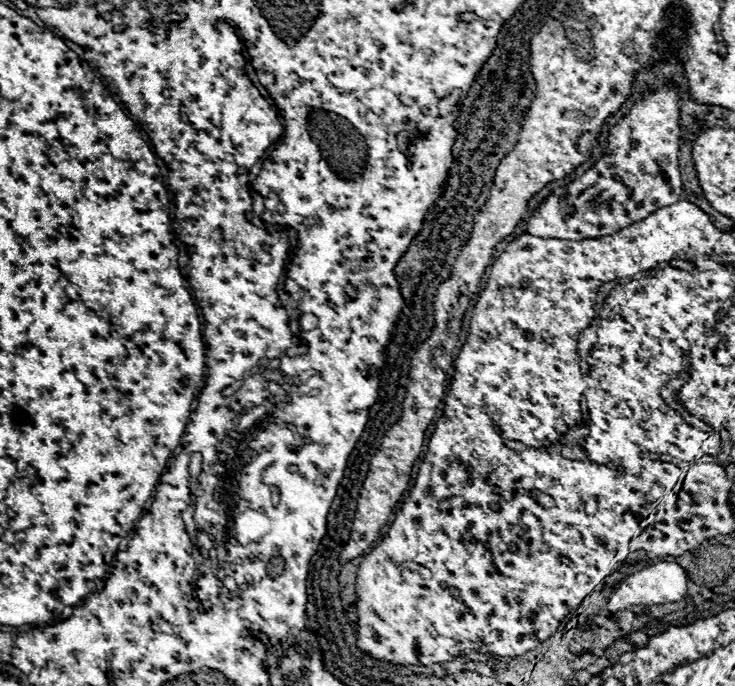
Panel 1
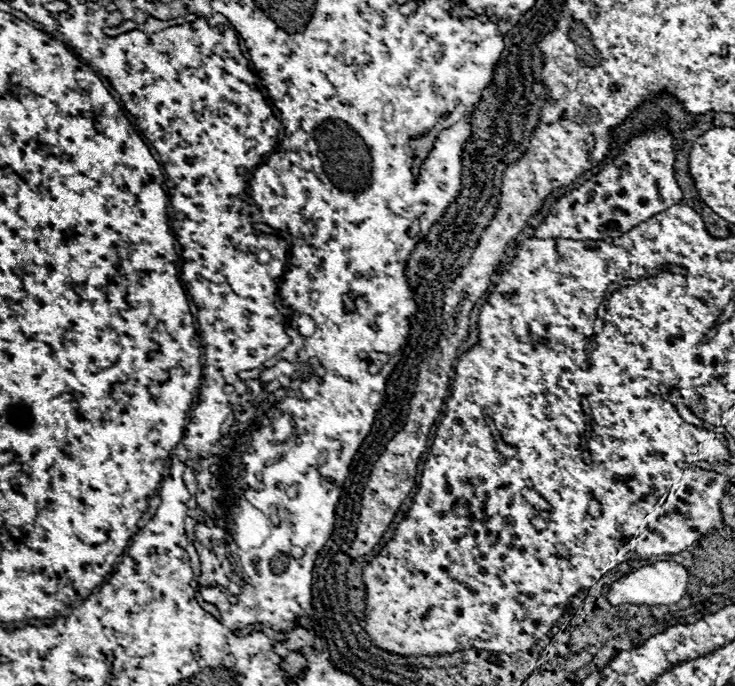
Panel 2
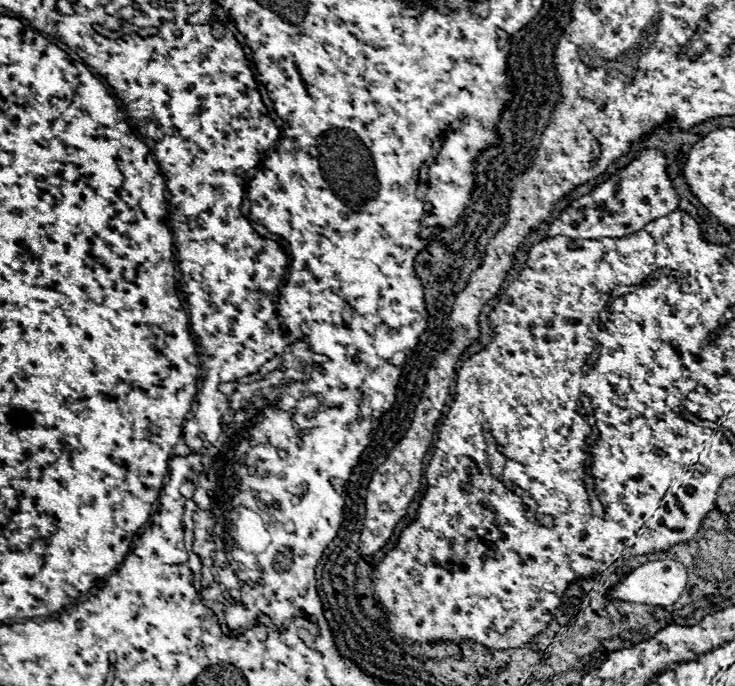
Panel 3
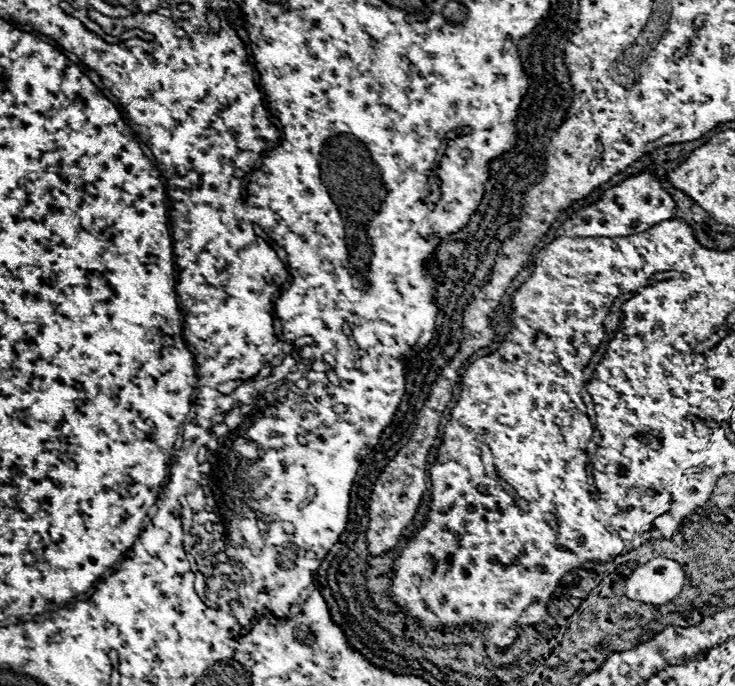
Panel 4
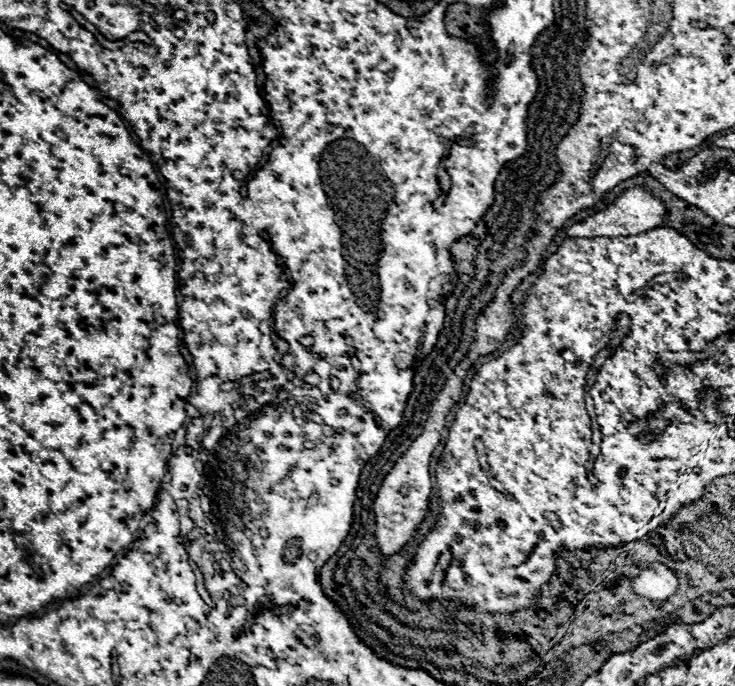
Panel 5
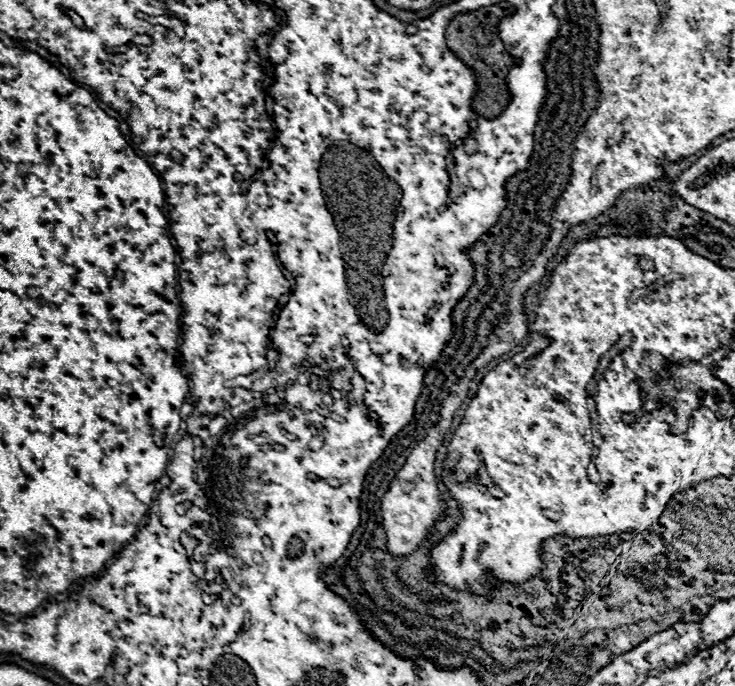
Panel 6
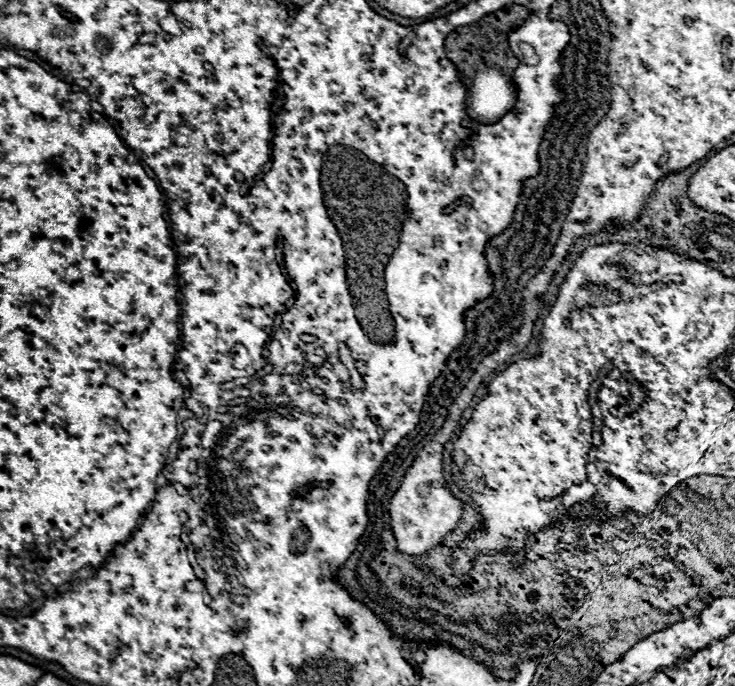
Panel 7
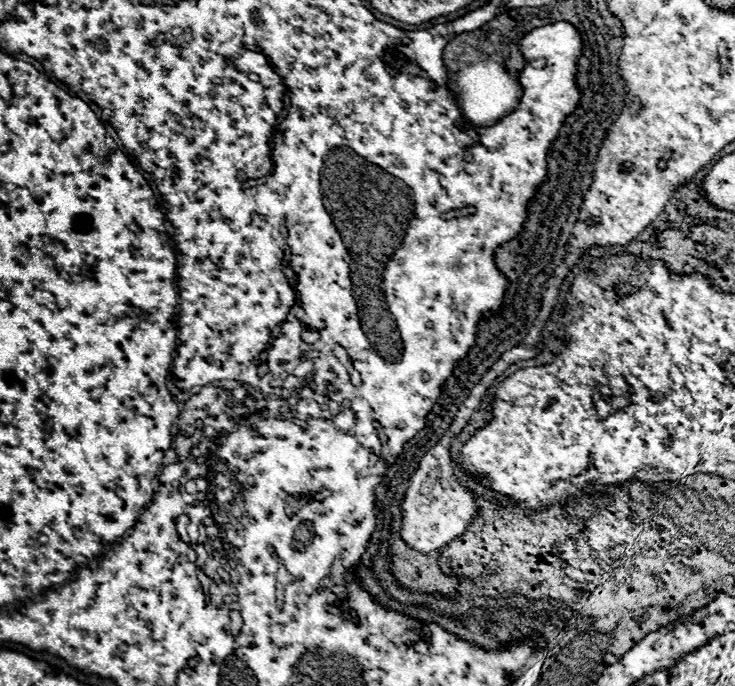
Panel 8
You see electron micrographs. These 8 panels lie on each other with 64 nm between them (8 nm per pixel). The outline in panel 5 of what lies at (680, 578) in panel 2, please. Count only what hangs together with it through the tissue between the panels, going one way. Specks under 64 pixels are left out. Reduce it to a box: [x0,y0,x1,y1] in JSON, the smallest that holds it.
[632,562,678,602]

